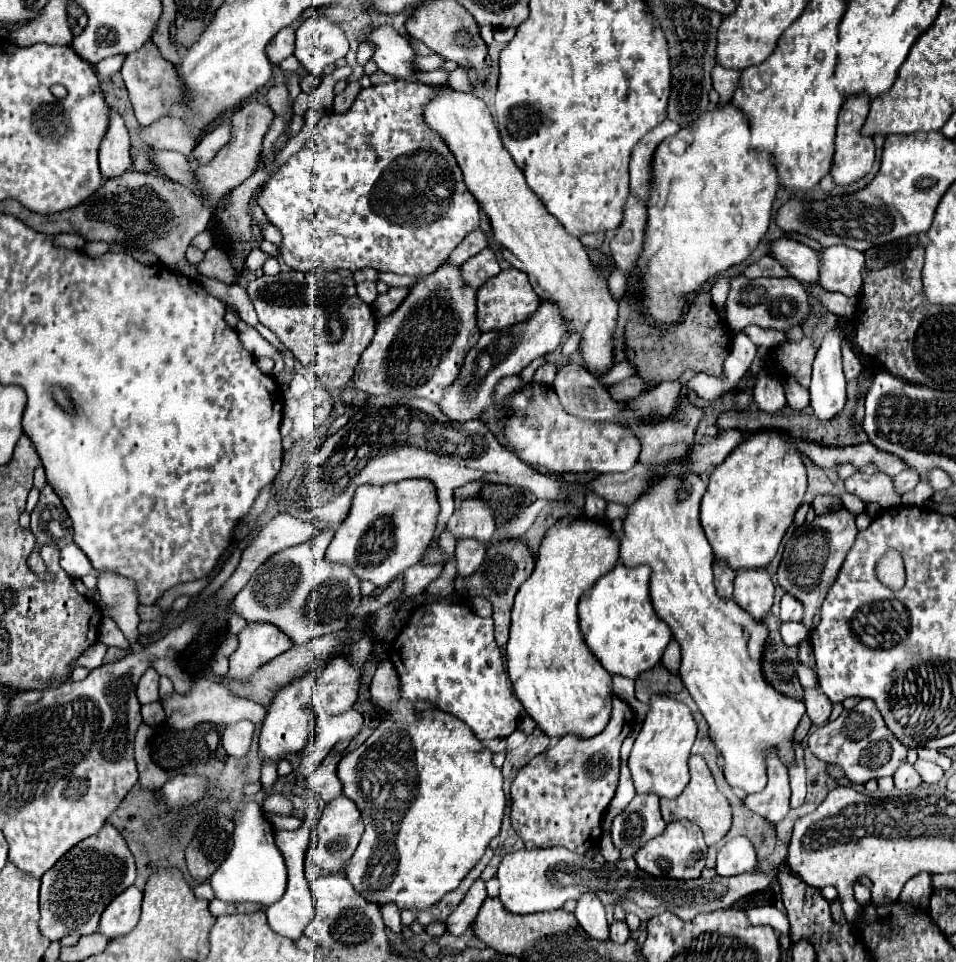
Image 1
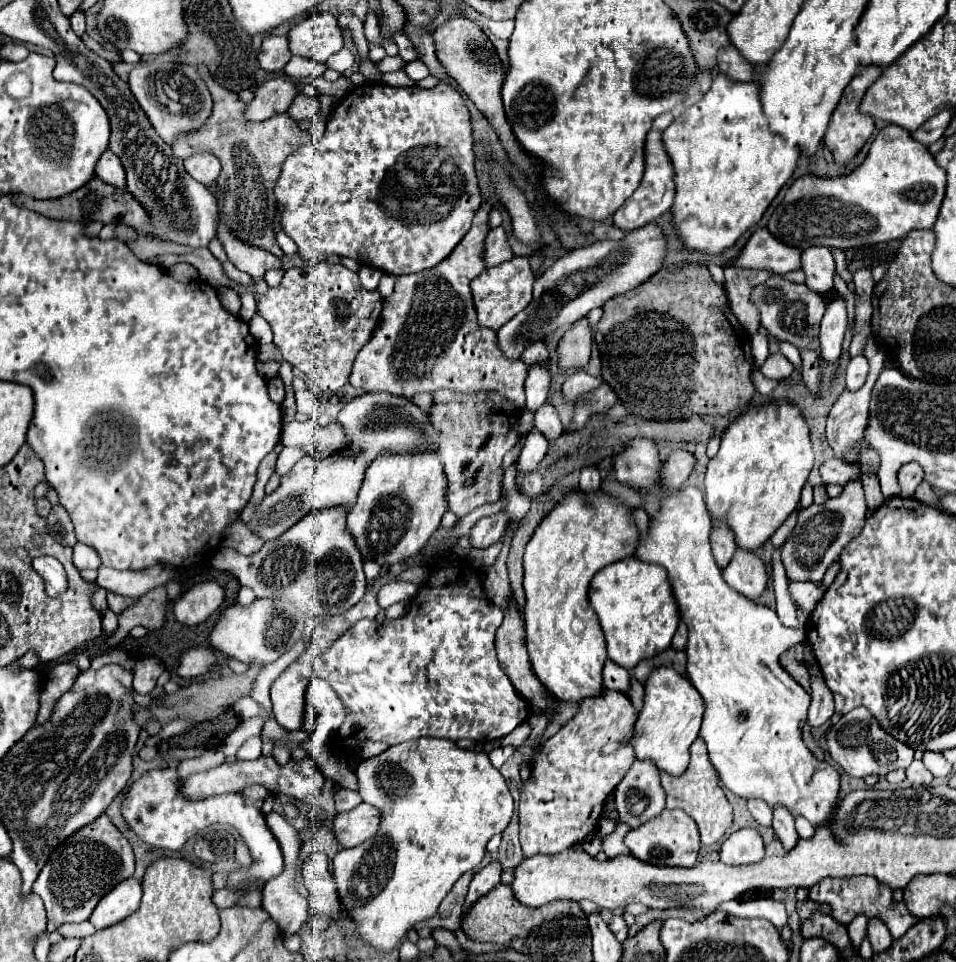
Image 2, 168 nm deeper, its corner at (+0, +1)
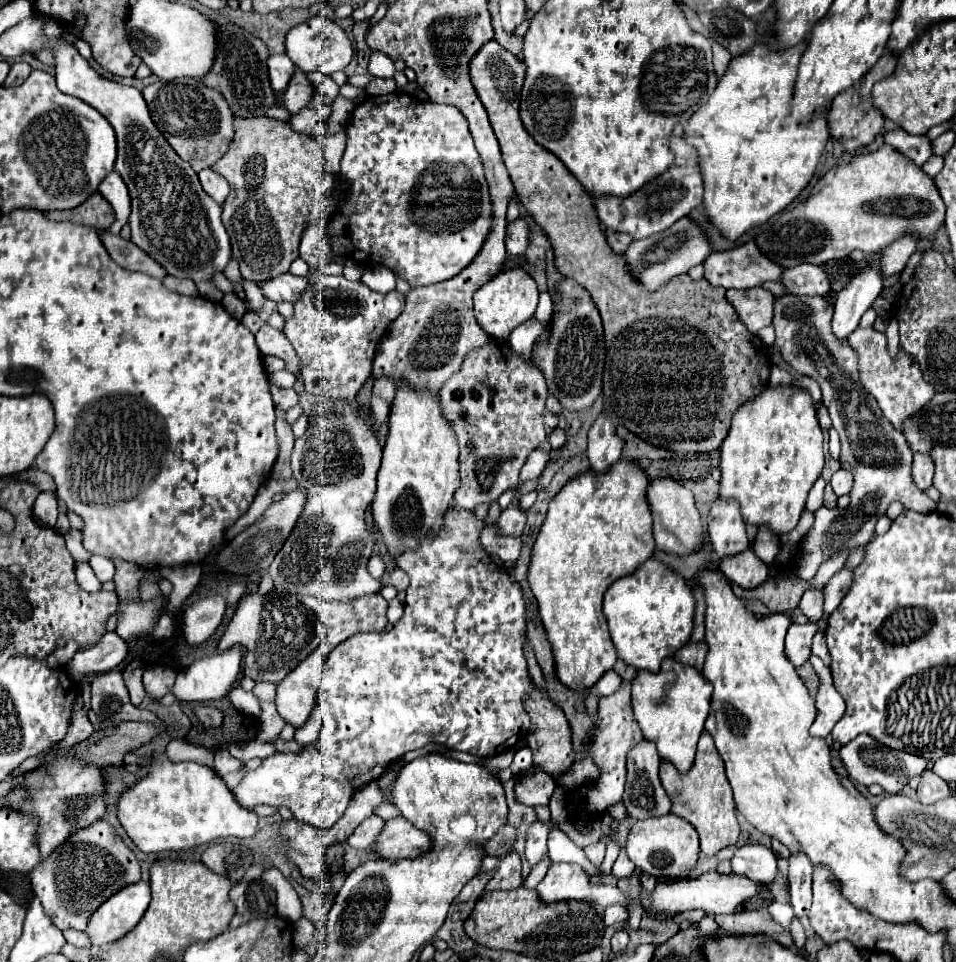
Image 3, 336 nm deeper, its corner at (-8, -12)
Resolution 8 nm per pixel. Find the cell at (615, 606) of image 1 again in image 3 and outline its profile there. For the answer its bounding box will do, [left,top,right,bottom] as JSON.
[604,558,694,672]

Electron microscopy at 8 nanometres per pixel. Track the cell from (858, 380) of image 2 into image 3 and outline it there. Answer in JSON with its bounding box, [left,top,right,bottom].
[848,328,934,430]

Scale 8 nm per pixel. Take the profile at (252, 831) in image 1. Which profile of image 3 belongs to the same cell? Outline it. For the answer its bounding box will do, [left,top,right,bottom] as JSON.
[118,756,258,854]

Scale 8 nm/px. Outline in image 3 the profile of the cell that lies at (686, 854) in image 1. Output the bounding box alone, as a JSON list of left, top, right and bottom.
[628,814,698,876]

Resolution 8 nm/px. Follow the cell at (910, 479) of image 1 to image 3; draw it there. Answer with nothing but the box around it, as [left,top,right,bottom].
[912,454,934,492]

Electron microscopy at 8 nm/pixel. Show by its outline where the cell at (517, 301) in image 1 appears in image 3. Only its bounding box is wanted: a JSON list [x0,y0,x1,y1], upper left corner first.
[474,268,538,340]

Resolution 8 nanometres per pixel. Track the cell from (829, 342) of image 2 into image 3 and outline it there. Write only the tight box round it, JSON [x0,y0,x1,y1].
[832,252,882,340]

